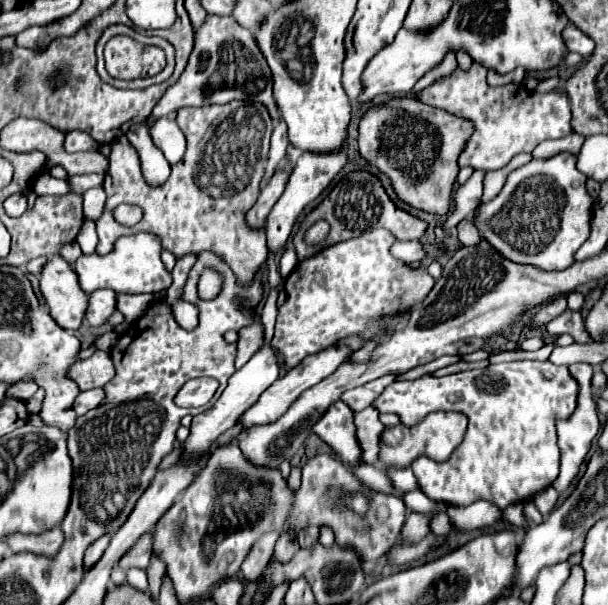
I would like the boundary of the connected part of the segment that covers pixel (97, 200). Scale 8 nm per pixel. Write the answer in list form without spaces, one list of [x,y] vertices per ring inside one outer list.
[[[102,187],[91,188],[82,195],[83,213],[86,219],[97,221],[102,215],[106,202],[106,193]]]

